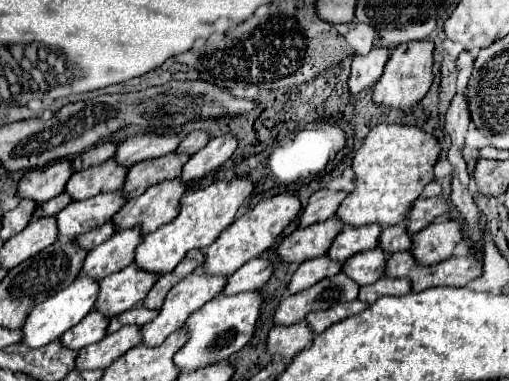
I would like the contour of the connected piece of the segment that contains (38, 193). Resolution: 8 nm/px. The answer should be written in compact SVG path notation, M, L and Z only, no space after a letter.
M61 159L49 163L41 169L31 169L23 175L19 183L19 195L25 199L33 199L35 203L45 203L65 191L67 181L75 171L71 169L69 159Z

